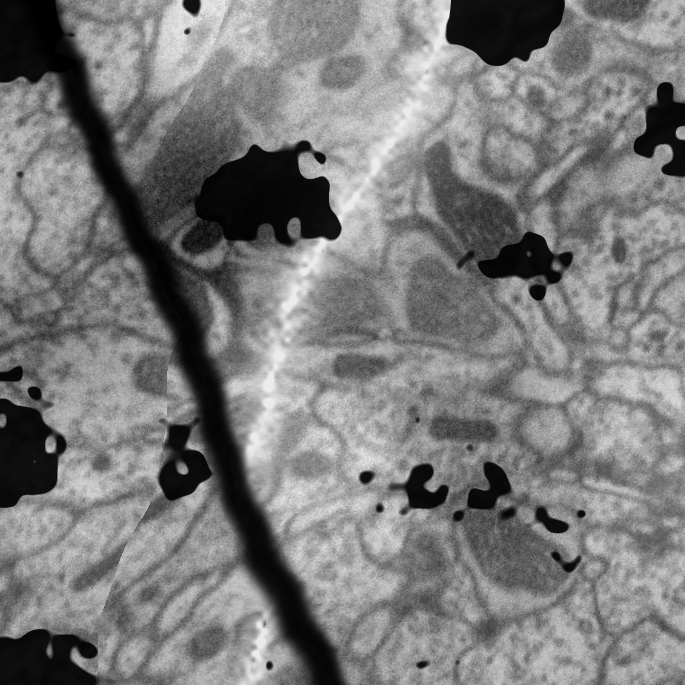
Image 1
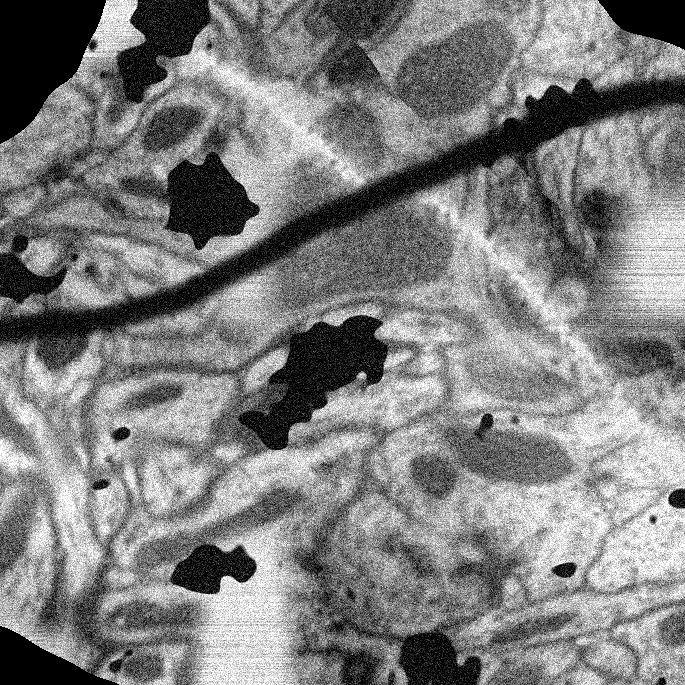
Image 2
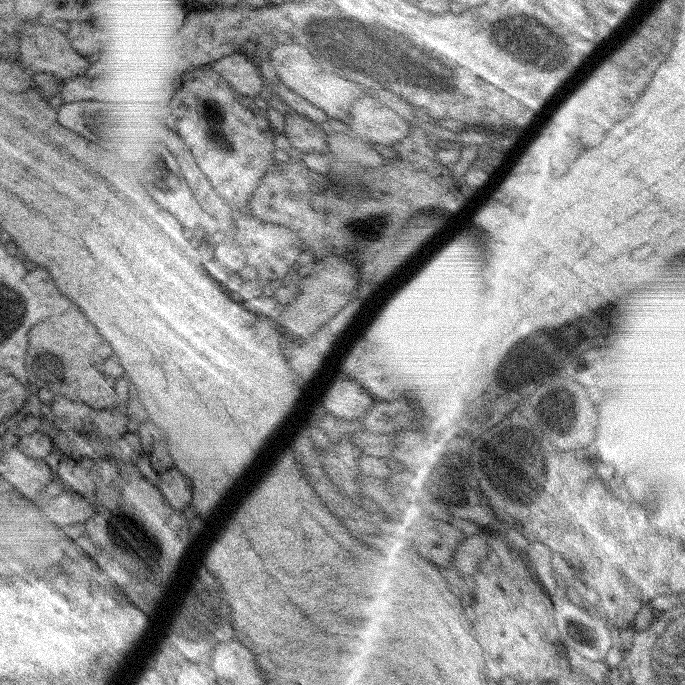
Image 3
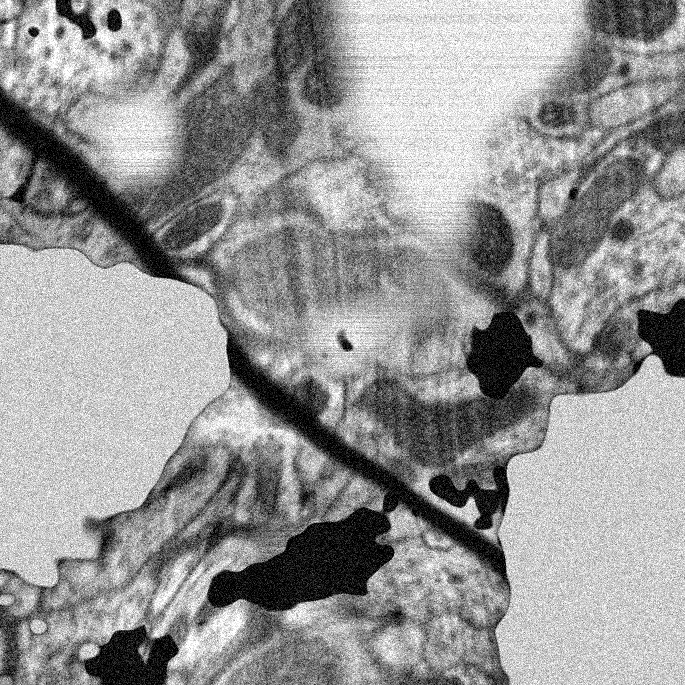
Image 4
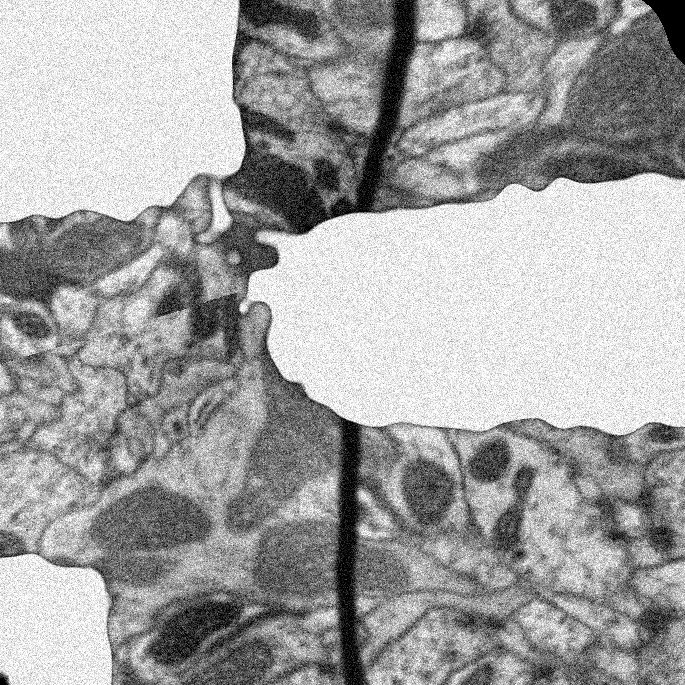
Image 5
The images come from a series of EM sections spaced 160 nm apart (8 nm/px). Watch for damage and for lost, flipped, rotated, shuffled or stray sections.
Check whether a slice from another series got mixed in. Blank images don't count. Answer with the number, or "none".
3

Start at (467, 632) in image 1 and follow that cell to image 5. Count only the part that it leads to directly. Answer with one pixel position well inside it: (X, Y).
(523, 50)

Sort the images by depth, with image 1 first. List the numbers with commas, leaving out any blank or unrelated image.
1, 4, 5, 2

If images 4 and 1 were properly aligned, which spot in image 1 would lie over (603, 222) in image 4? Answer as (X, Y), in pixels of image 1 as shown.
(603, 213)

